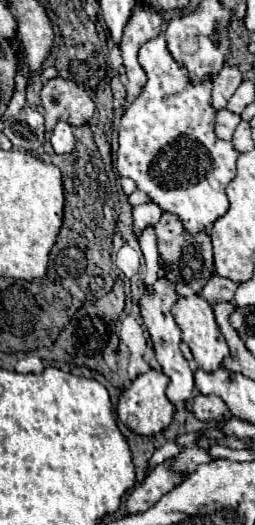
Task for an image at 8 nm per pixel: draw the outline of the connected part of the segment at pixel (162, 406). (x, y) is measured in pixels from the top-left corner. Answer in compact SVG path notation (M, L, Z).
M149 370L145 374L139 374L131 382L131 386L127 390L123 390L123 394L119 398L119 404L117 404L117 416L119 416L119 420L129 430L133 430L135 434L141 434L141 436L153 436L153 434L165 430L171 424L173 412L175 412L175 406L165 396L167 384L169 384L169 378L163 372Z

